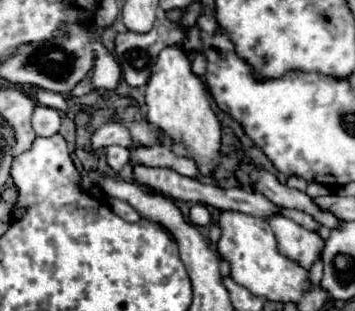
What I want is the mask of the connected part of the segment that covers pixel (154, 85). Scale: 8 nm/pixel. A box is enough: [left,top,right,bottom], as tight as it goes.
[146,47,222,177]

